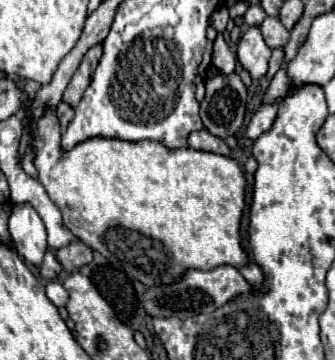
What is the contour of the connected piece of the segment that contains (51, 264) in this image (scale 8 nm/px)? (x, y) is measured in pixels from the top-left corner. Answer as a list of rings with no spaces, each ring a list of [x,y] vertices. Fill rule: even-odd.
[[[47,251],[47,253],[45,253],[45,259],[43,259],[41,267],[39,267],[41,277],[47,279],[47,281],[53,281],[53,279],[57,279],[57,275],[59,275],[61,271],[63,271],[63,267],[61,267],[61,263],[55,259],[53,251]]]

